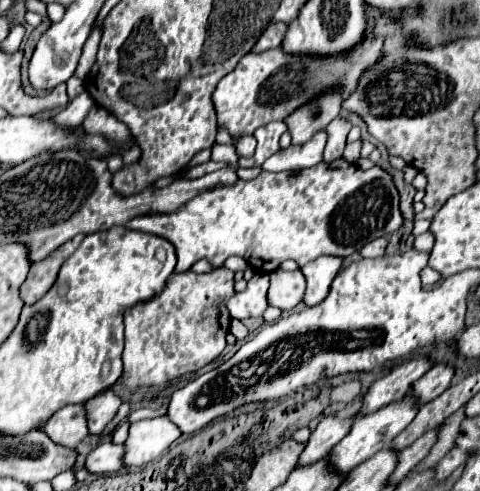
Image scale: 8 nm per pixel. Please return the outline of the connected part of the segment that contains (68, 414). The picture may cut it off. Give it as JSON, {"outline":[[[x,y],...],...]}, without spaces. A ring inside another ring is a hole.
{"outline":[[[68,405],[62,411],[56,411],[46,421],[46,427],[36,427],[36,429],[46,433],[56,445],[74,447],[88,435],[84,405]]]}

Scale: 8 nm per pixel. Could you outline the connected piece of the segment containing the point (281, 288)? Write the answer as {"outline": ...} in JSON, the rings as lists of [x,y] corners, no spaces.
{"outline":[[[276,269],[270,273],[270,289],[268,289],[268,305],[278,307],[280,311],[292,311],[304,299],[306,281],[304,275],[298,271],[282,271]]]}

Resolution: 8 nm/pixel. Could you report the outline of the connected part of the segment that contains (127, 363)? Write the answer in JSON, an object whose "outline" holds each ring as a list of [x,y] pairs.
{"outline":[[[218,269],[214,273],[174,273],[166,279],[166,287],[150,301],[132,305],[124,311],[124,385],[136,389],[140,385],[164,385],[186,373],[194,373],[216,359],[226,347],[226,333],[230,329],[230,315],[226,309],[228,299],[234,295],[234,273]]]}

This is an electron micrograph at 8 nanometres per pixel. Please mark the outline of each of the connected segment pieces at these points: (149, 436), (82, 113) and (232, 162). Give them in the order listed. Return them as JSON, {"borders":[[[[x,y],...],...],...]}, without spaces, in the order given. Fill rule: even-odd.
{"borders":[[[[166,417],[142,419],[130,425],[128,439],[124,441],[126,453],[122,457],[124,469],[142,467],[160,457],[180,437],[178,427]]],[[[85,91],[74,98],[68,104],[66,109],[62,109],[58,115],[54,115],[54,117],[52,117],[52,121],[54,121],[54,123],[58,123],[58,125],[78,127],[93,105],[94,100],[89,93]]],[[[214,143],[214,145],[212,145],[212,159],[214,159],[214,161],[224,161],[224,163],[228,163],[232,169],[238,167],[238,155],[236,155],[236,149],[234,149],[232,145]]]]}

